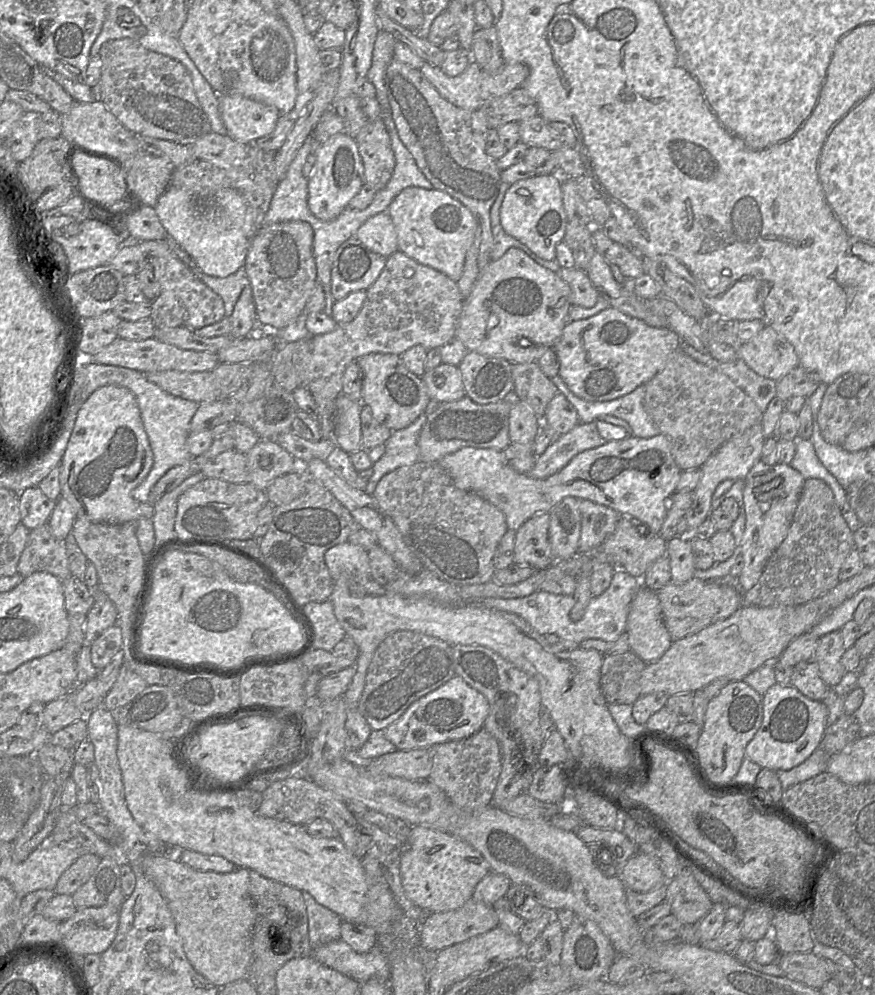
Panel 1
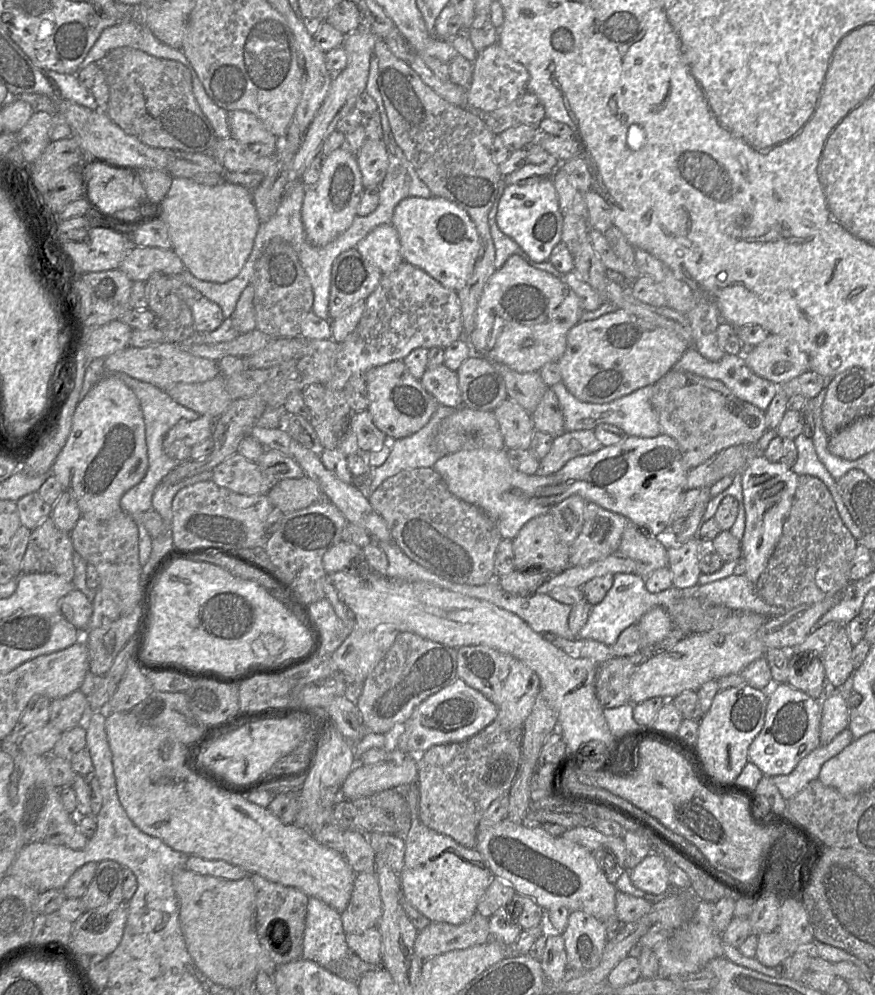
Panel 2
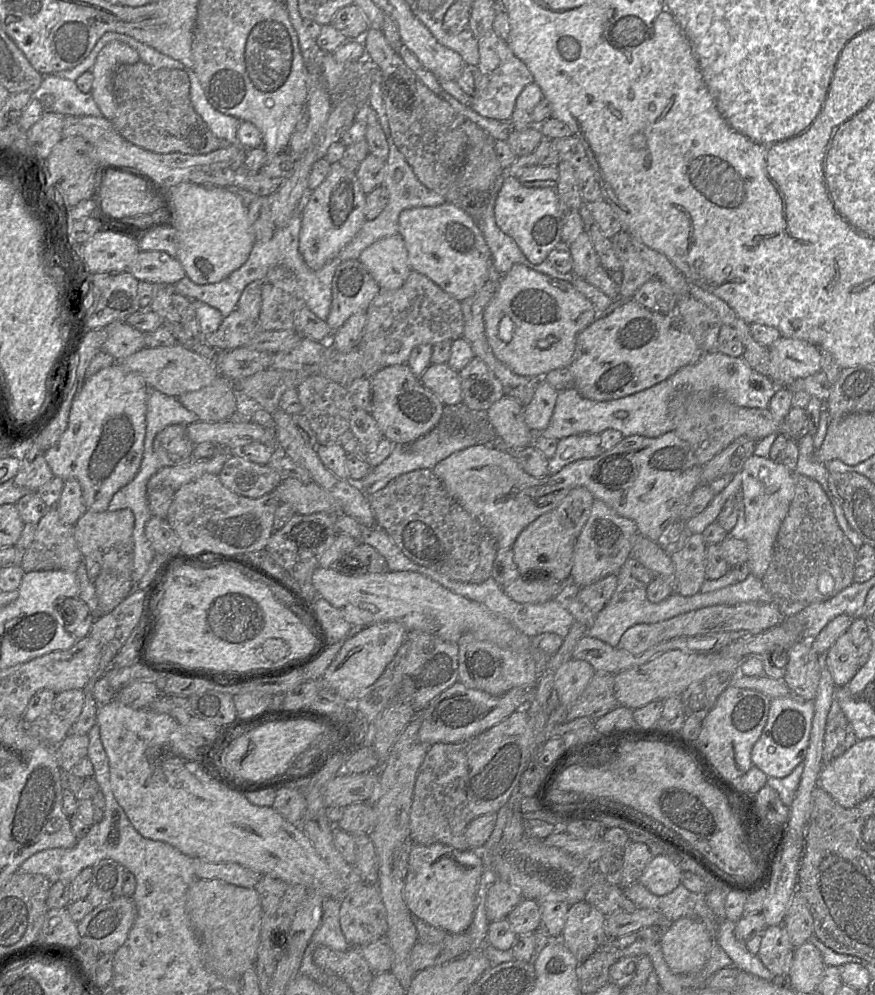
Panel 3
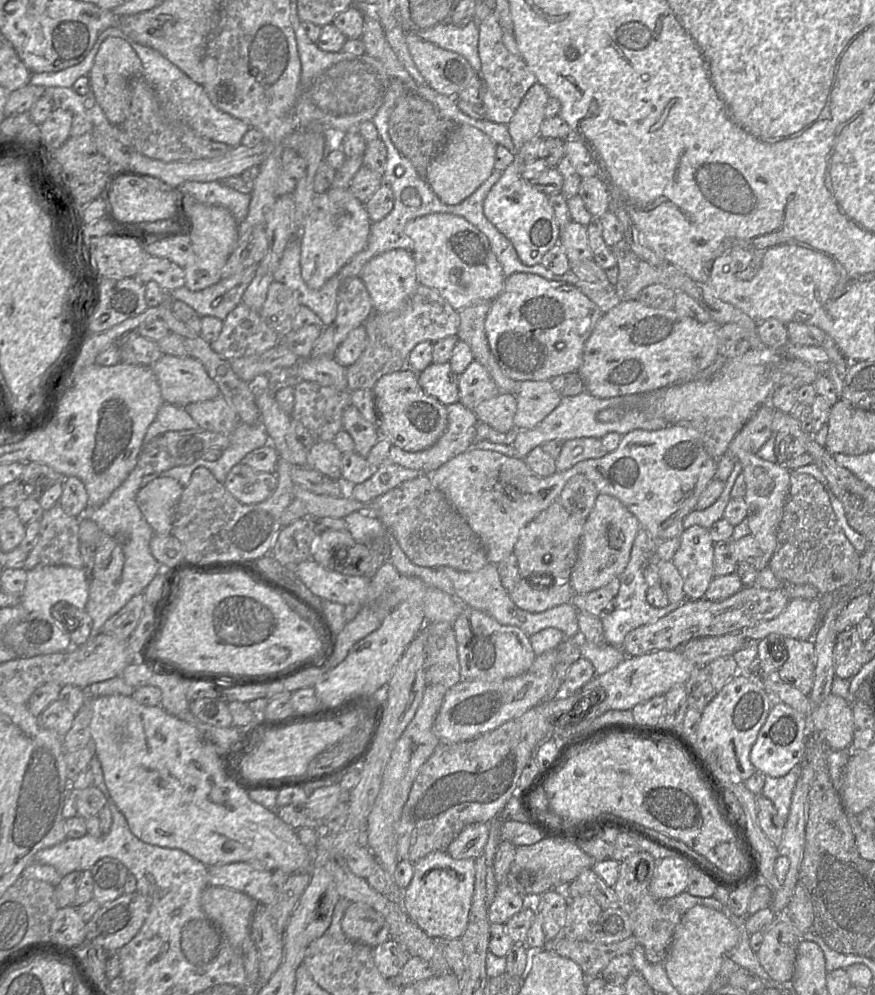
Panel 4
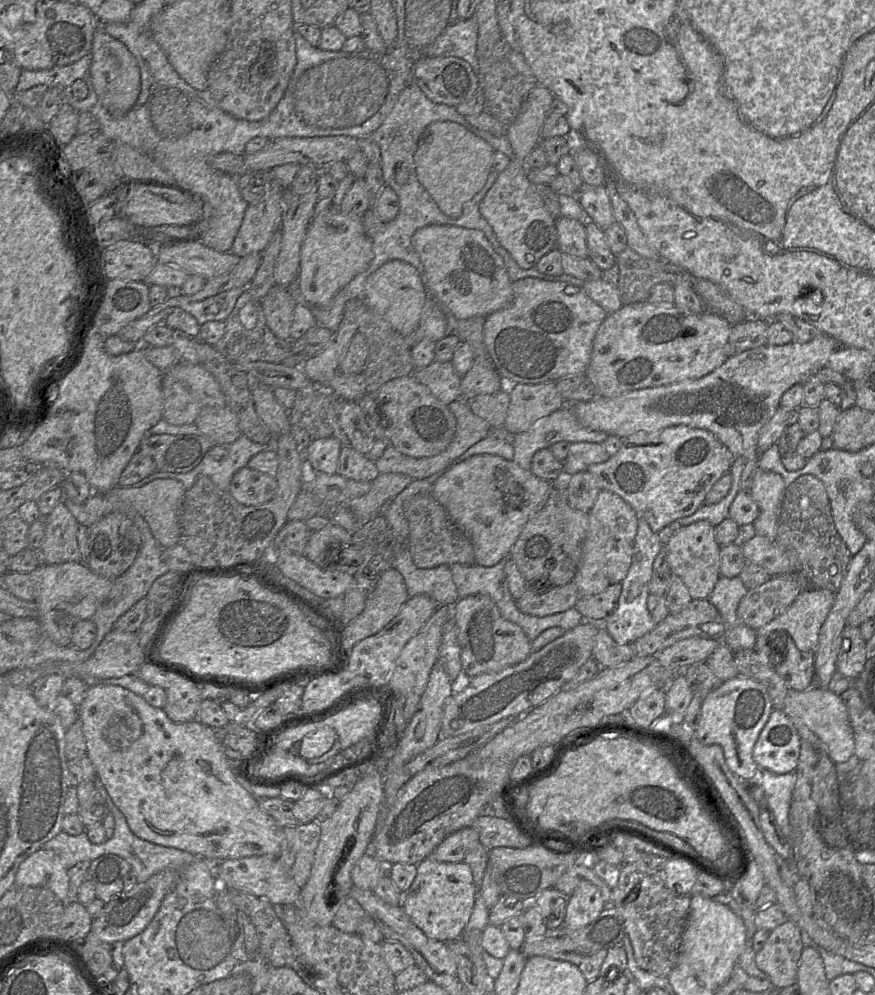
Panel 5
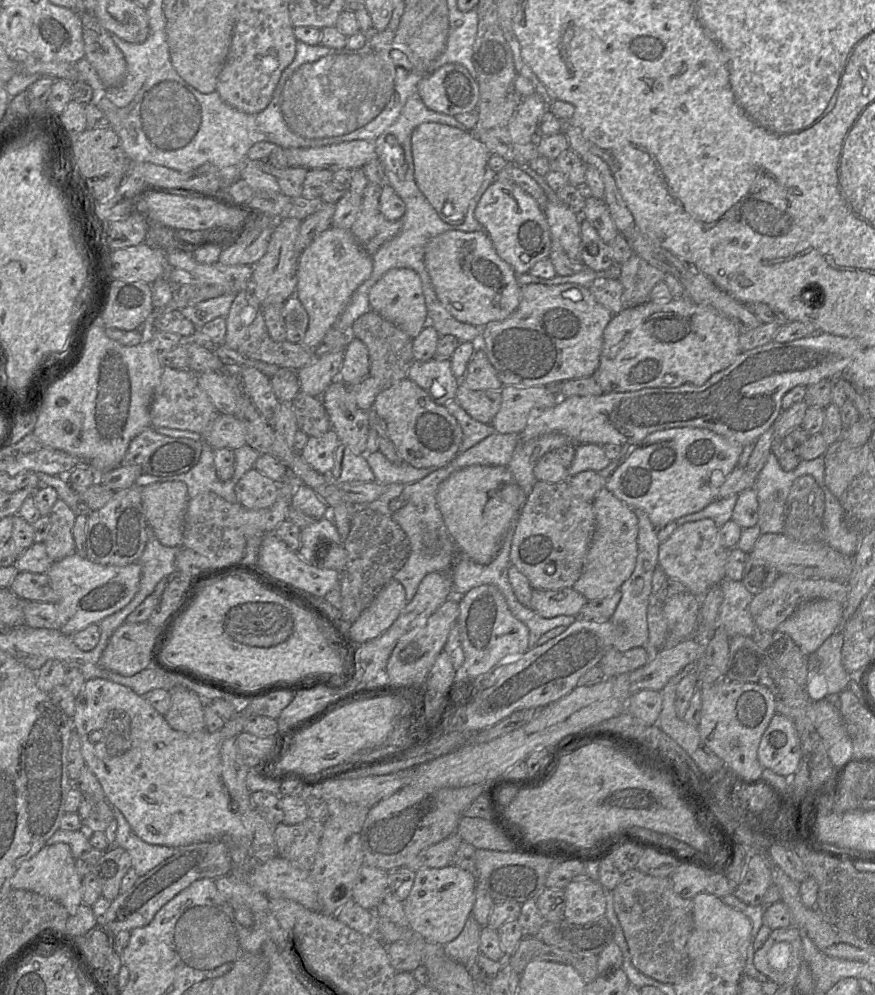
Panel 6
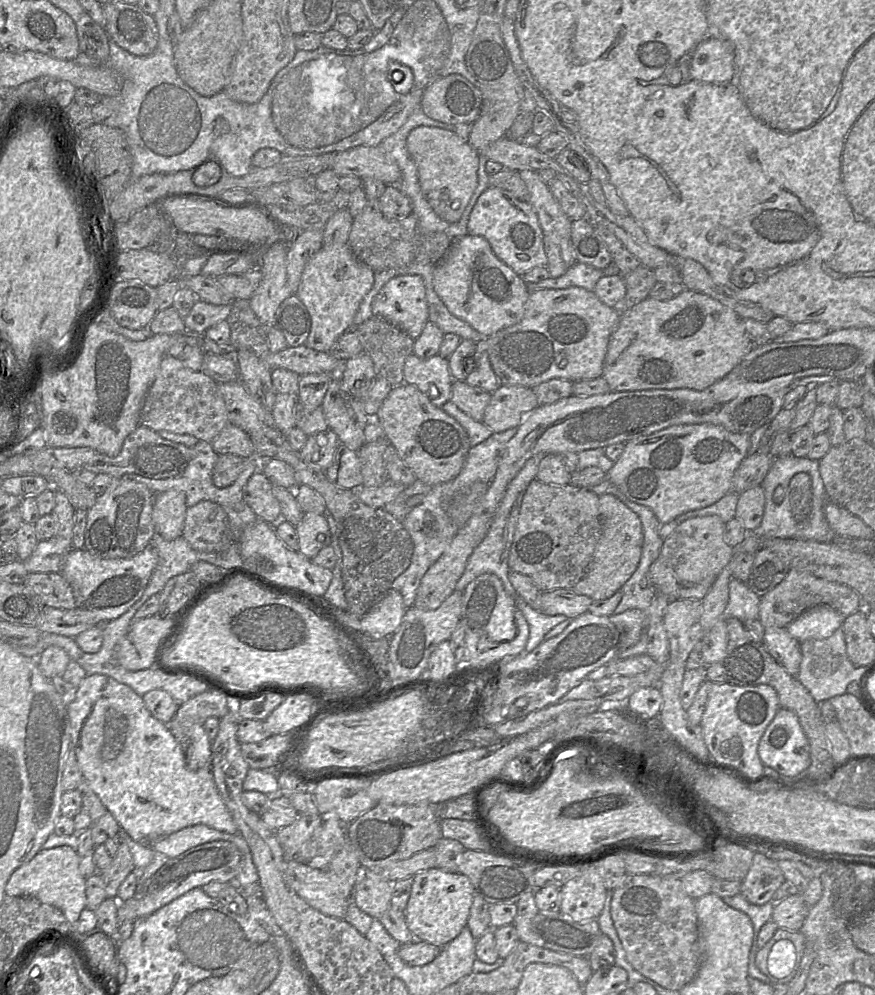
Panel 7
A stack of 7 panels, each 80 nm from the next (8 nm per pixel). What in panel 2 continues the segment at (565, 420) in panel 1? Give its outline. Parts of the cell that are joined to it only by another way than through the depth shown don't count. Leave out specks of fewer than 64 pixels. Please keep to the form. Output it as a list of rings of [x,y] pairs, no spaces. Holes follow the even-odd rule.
[[[548,387],[531,417],[536,431],[548,433],[554,438],[565,432],[564,417],[558,398],[551,387]]]

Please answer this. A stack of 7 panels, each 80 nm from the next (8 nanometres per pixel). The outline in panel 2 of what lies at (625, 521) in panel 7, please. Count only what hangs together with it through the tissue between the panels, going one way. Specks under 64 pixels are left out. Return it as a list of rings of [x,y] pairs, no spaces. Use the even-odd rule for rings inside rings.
[[[588,501],[582,531],[570,545],[570,565],[587,566],[618,551],[628,523],[624,516]]]

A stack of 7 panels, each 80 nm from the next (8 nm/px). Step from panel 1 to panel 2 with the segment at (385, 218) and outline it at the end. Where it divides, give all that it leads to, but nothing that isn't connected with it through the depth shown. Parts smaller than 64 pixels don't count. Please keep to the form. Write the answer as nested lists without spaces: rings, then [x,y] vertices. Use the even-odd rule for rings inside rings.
[[[381,224],[361,239],[356,249],[382,274],[394,271],[403,261],[398,233],[392,224]]]

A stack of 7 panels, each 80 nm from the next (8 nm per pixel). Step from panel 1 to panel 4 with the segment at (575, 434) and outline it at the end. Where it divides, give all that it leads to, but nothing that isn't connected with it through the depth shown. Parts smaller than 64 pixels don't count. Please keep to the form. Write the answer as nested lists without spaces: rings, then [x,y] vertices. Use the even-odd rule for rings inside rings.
[[[582,437],[564,441],[560,455],[556,459],[558,472],[566,471],[577,463],[588,459],[599,459],[607,454],[601,439]]]

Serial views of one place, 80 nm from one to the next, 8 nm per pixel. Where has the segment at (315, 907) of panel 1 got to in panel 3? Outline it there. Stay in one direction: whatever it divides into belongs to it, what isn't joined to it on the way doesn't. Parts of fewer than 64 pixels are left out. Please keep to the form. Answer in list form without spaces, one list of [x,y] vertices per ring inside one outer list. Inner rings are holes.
[[[341,898],[324,899],[321,923],[314,932],[302,960],[307,957],[313,962],[313,953],[318,946],[327,946],[337,951],[346,951],[351,947],[341,930],[340,907]]]

